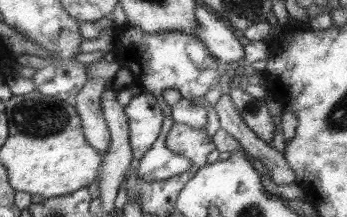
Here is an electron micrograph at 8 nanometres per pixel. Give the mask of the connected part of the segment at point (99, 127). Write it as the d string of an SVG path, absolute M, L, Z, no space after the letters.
M86 78L86 85L79 90L73 107L82 121L83 133L90 145L99 152L108 151L110 134L102 109L103 88L105 78Z

